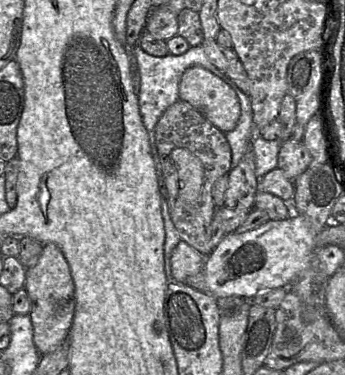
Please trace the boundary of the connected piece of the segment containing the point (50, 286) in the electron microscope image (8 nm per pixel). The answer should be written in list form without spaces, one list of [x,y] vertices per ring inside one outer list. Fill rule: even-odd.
[[[53,243],[43,245],[37,264],[26,270],[24,286],[31,302],[29,316],[34,330],[34,344],[41,355],[68,343],[76,307],[74,281],[63,252]]]

